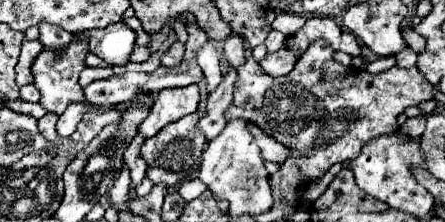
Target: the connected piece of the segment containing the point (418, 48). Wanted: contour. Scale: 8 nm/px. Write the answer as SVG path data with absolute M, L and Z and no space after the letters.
M409 28L409 30L405 30L405 34L403 34L403 38L405 38L405 42L407 42L407 46L415 52L415 54L419 54L419 52L423 52L423 48L425 48L425 38L423 36L419 36L413 28Z

